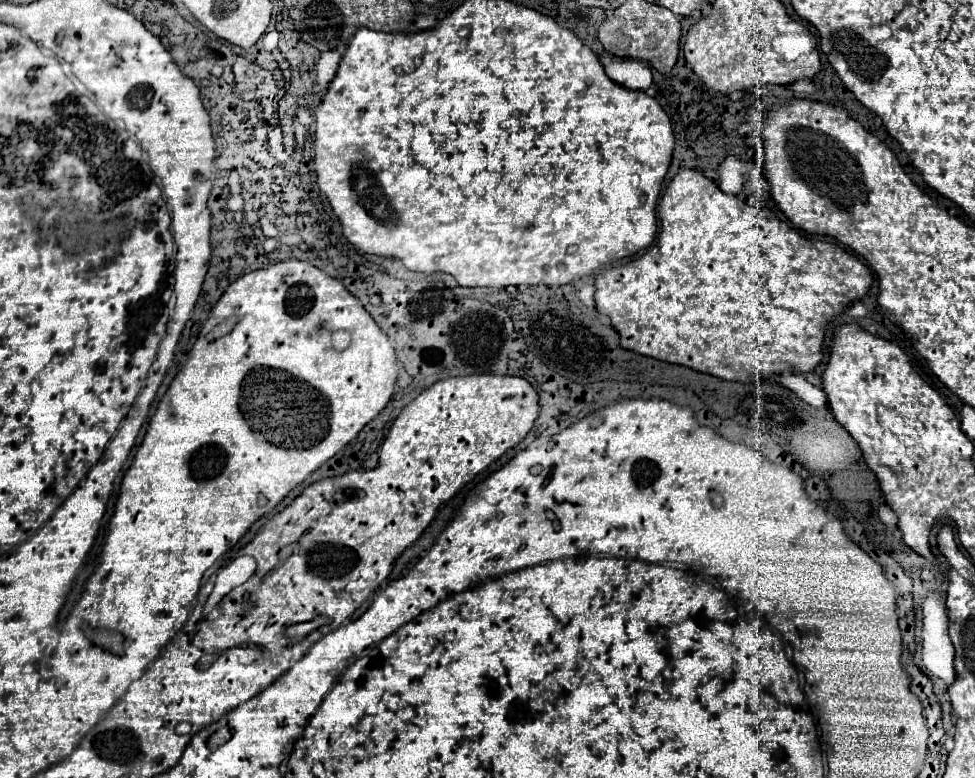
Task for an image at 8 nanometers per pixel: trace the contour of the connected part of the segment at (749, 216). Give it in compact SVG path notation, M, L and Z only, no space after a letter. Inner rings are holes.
M679 170L679 174L671 180L667 186L665 194L661 196L659 204L659 220L661 220L661 232L655 240L655 246L651 246L643 256L631 260L629 264L607 268L595 278L595 302L597 302L597 312L609 318L611 326L619 332L621 336L621 348L637 352L641 356L649 356L655 360L663 360L669 364L679 364L685 368L691 368L695 372L703 372L721 380L735 380L735 382L749 382L753 374L759 374L759 378L773 378L783 372L813 372L821 360L823 360L823 338L827 324L837 318L845 308L849 308L853 302L859 302L863 296L867 296L871 284L873 284L873 274L869 266L859 260L857 256L849 254L843 250L839 244L831 240L819 240L813 236L805 236L791 228L787 222L777 220L777 216L771 210L761 210L755 206L745 204L737 196L723 194L719 186L715 186L713 180L705 178L697 170Z

